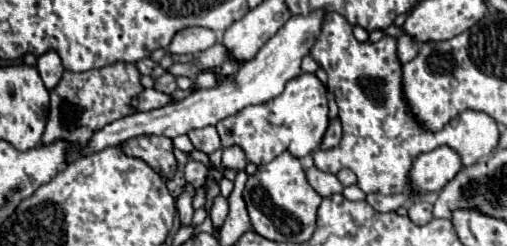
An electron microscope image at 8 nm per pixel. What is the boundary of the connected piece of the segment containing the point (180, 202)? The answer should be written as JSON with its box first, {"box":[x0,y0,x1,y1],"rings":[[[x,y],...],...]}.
{"box":[177,191,193,227],"rings":[[[185,191],[179,199],[177,199],[177,209],[179,209],[179,221],[181,221],[181,227],[189,225],[191,223],[191,217],[193,217],[193,207],[191,207],[191,199],[193,195],[189,191]]]}

